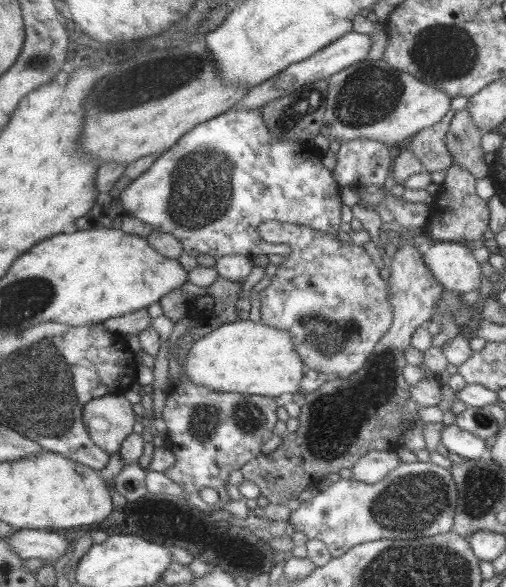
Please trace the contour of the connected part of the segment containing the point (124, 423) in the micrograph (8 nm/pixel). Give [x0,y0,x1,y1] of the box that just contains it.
[83,394,138,454]

